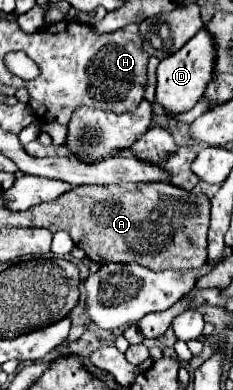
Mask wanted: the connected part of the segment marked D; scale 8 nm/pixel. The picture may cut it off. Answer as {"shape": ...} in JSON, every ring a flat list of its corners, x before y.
{"shape":[[206,29,198,31,198,37,190,41,190,45,184,45,178,53,166,57,158,65,158,85,156,85,156,103,164,107,166,115,178,115,184,111,190,111,198,99,202,97,202,91,206,89,210,77,214,71,214,43,210,33]]}

